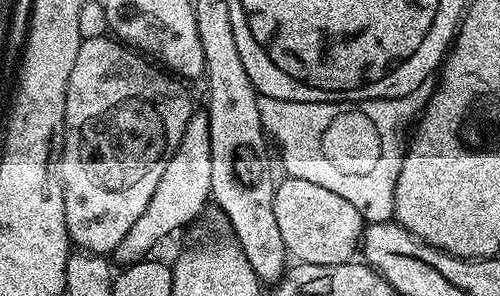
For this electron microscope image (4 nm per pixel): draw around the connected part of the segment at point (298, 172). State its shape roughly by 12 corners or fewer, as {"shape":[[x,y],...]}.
{"shape":[[434,85],[324,104],[258,95],[286,177],[395,210],[401,135]]}

